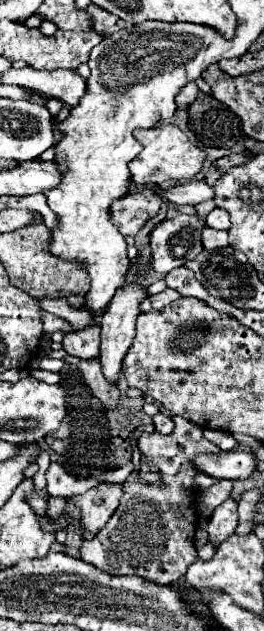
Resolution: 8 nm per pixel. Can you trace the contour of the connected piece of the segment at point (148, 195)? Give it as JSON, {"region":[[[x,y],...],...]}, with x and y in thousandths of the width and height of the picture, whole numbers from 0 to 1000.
{"region":[[[534,301],[428,320],[413,330],[413,345],[466,374],[511,374],[542,355],[602,336],[610,323],[617,317],[587,304]]]}

